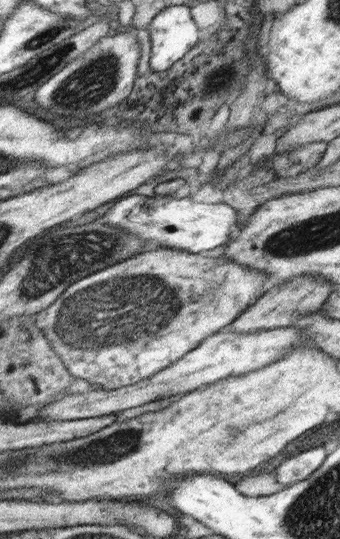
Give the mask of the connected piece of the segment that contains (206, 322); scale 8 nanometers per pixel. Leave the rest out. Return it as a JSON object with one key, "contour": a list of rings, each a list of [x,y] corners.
{"contour":[[[153,248],[151,251],[143,251],[137,253],[135,256],[118,262],[116,265],[108,266],[102,271],[94,272],[77,282],[74,282],[68,290],[65,290],[61,297],[50,308],[43,310],[38,317],[36,317],[36,326],[43,331],[46,338],[51,342],[52,347],[59,353],[59,356],[64,359],[64,364],[68,371],[79,379],[83,379],[91,384],[100,384],[103,389],[118,389],[121,387],[128,387],[141,380],[147,380],[155,374],[160,372],[163,368],[167,368],[179,360],[183,355],[189,354],[195,347],[207,337],[211,337],[213,333],[227,327],[234,322],[234,320],[249,308],[253,302],[260,297],[266,288],[266,274],[248,268],[248,266],[241,266],[235,264],[232,260],[224,258],[219,255],[215,258],[200,256],[198,253],[191,254],[184,250],[170,250],[169,248]]]}

